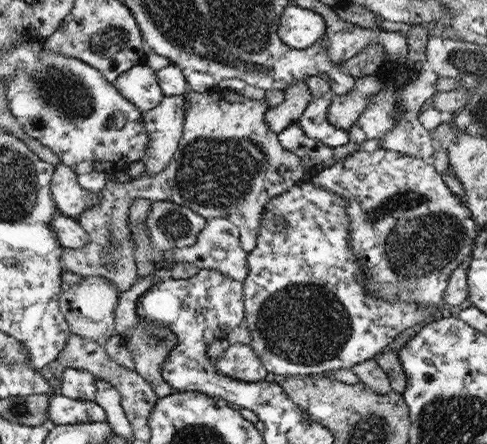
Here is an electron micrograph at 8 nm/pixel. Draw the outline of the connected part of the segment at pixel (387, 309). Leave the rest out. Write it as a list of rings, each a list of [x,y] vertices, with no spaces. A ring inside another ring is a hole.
[[[309,179],[296,183],[294,187],[283,192],[282,195],[275,196],[274,199],[268,202],[263,212],[258,246],[254,251],[247,253],[249,271],[244,279],[244,304],[247,305],[247,324],[245,326],[251,334],[251,348],[258,353],[259,360],[264,368],[268,372],[272,372],[278,380],[296,377],[296,374],[320,374],[320,372],[325,373],[326,370],[351,370],[356,364],[363,364],[368,360],[375,359],[378,354],[388,349],[389,344],[394,341],[398,334],[410,329],[414,324],[423,322],[428,316],[441,315],[445,312],[445,308],[433,307],[432,305],[425,307],[408,301],[387,301],[368,290],[364,282],[363,264],[356,258],[351,247],[351,225],[347,206],[348,201],[343,196],[330,192],[320,185],[315,185]],[[275,220],[281,220],[287,225],[281,227],[275,223]]]

